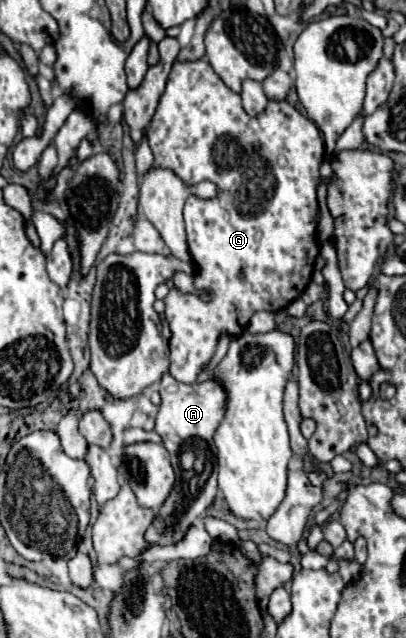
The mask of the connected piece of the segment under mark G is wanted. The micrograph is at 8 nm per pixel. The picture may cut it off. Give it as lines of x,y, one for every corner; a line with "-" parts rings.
196,60
174,62
148,130
148,144
154,154
154,168
172,170
186,186
212,180
220,188
218,198
212,200
200,200
190,194
184,206
186,240
192,260
200,270
194,276
196,288
212,290
212,300
204,302
198,294
184,296
176,288
164,298
164,314
172,330
170,374
184,384
194,384
202,366
214,356
222,334
236,336
244,332
256,310
282,310
308,286
314,260
320,254
316,188
320,186
324,140
318,126
288,104
288,100
270,100
260,116
248,116
240,104
240,96
218,78
206,60

